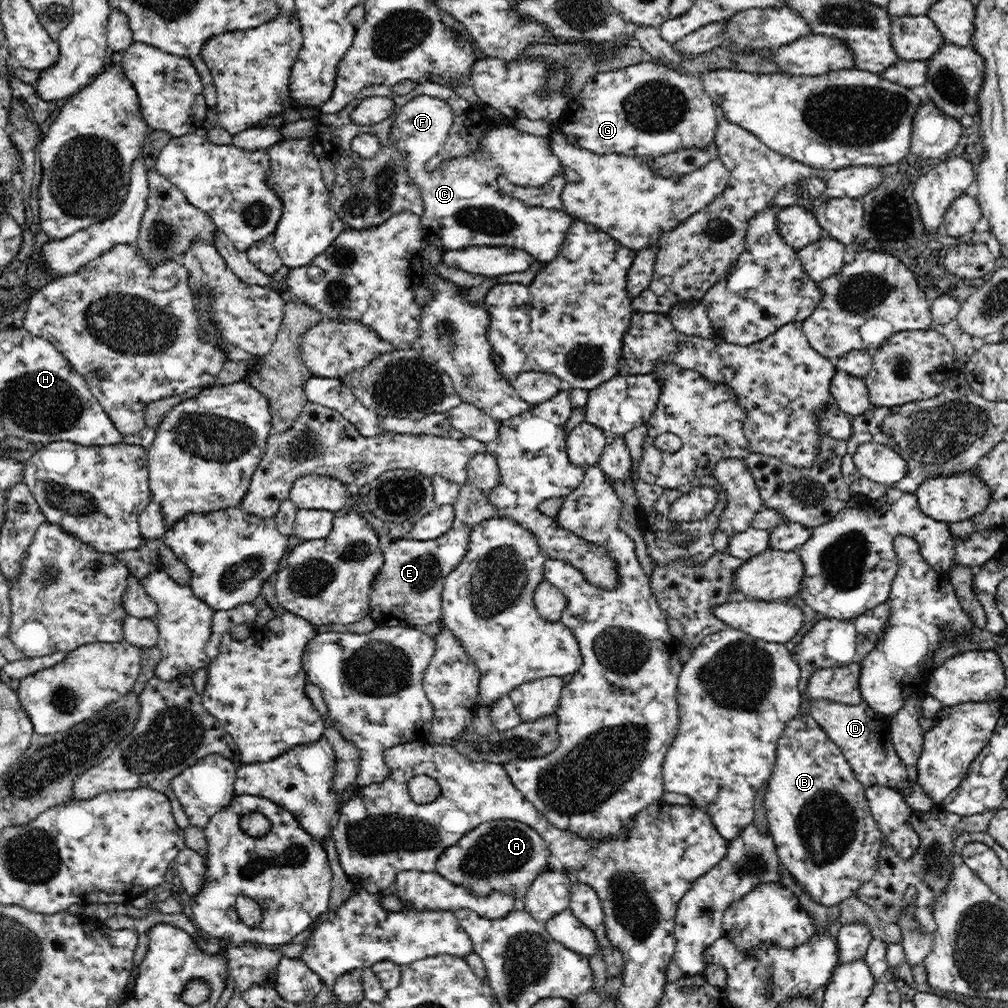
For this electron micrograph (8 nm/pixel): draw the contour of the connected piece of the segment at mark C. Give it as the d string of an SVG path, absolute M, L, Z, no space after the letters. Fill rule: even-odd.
M500 123L491 130L486 130L481 139L483 149L480 152L471 157L448 159L442 162L436 171L422 172L412 179L419 187L424 202L424 212L420 216L423 240L430 241L442 253L470 246L510 247L530 253L541 263L549 263L559 255L574 218L563 210L529 206L512 198L500 190L498 178L504 175L512 184L524 185L531 181L538 188L544 186L546 182L551 182L556 175L562 174L563 164L556 153L552 152L550 139L521 132L506 123Z

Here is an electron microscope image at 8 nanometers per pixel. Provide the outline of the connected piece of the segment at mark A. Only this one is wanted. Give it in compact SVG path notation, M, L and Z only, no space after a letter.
M500 819L480 823L454 846L449 846L438 857L435 871L475 894L515 894L515 902L521 906L528 887L548 865L550 854L548 843L527 823Z

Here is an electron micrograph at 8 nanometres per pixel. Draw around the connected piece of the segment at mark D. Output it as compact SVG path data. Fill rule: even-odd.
M864 701L854 706L840 702L811 702L808 705L810 705L808 710L812 719L816 720L816 723L824 728L824 731L828 733L828 738L840 748L842 754L850 763L855 777L865 788L870 788L870 786L886 786L895 790L916 811L924 811L926 813L937 806L932 799L928 798L928 795L924 794L924 788L920 787L919 769L916 763L909 763L906 766L903 763L903 759L895 753L895 746L892 744L890 731L892 715L882 715L876 712L876 710L872 710Z

